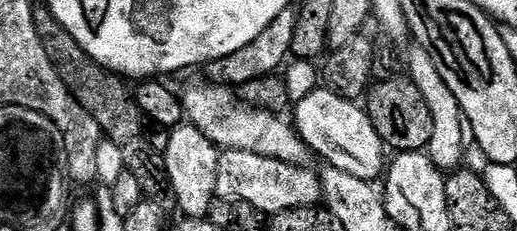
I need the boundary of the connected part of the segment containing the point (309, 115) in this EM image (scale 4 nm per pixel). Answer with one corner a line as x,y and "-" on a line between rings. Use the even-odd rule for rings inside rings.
317,88
305,99
295,103
294,110
294,129
315,157
317,154
318,157
325,158
323,161
327,165
367,182
372,182
379,174
381,177
385,173
386,147
363,105
357,104
351,98
339,98
327,88

